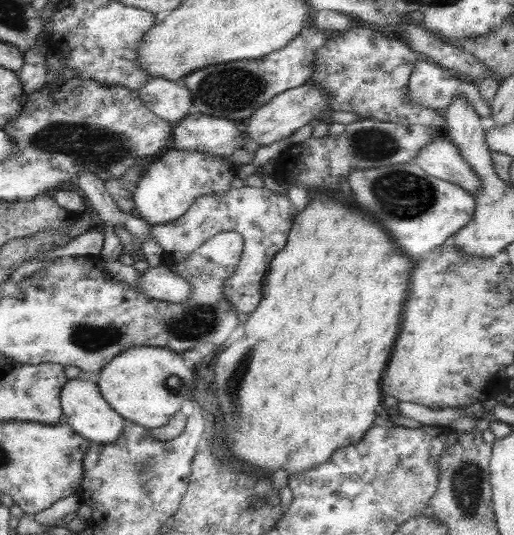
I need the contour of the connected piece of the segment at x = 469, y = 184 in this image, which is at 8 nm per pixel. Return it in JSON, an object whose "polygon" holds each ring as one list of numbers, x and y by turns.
{"polygon":[[442,131,436,132,434,140,417,152,413,163,425,174,452,182,474,197,481,190,481,179,463,159,455,143,451,143]]}

